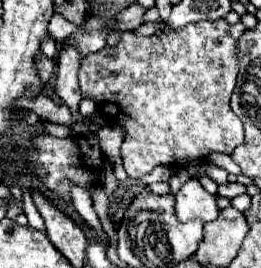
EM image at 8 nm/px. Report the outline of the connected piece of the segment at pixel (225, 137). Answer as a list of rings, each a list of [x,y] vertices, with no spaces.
[[[226,19],[202,21],[182,27],[182,31],[170,31],[162,39],[140,37],[132,31],[120,33],[120,41],[114,47],[88,55],[80,65],[80,89],[86,99],[96,101],[98,111],[108,119],[124,127],[126,137],[122,143],[124,169],[130,177],[142,177],[156,165],[186,167],[190,161],[206,159],[210,153],[232,155],[242,143],[242,121],[230,109],[230,95],[238,75],[238,39],[244,33],[244,25],[238,21],[230,25]]]

